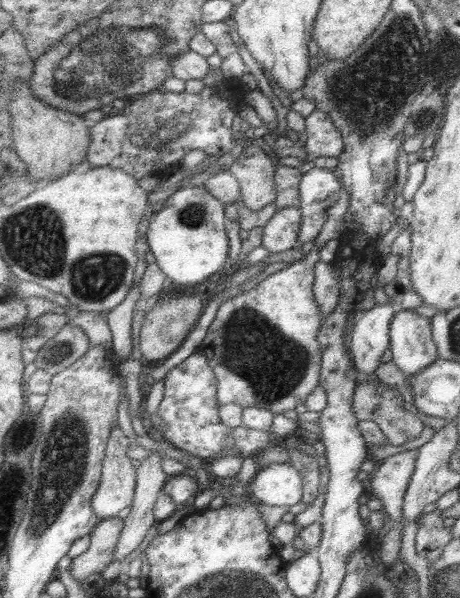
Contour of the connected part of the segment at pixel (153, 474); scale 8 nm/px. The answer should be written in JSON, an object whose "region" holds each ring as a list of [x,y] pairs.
{"region":[[[149,452],[149,455],[140,461],[141,465],[135,470],[134,496],[130,505],[130,513],[126,516],[126,518],[122,519],[123,525],[121,526],[121,535],[114,547],[112,562],[120,562],[126,557],[126,555],[132,552],[132,550],[134,550],[134,548],[136,548],[138,544],[144,540],[144,536],[148,534],[150,526],[154,524],[154,503],[156,503],[156,499],[158,499],[158,495],[160,495],[162,486],[169,478],[169,476],[162,472],[162,468],[160,468],[162,458],[164,458],[164,456],[160,457],[160,455],[156,452]]]}

